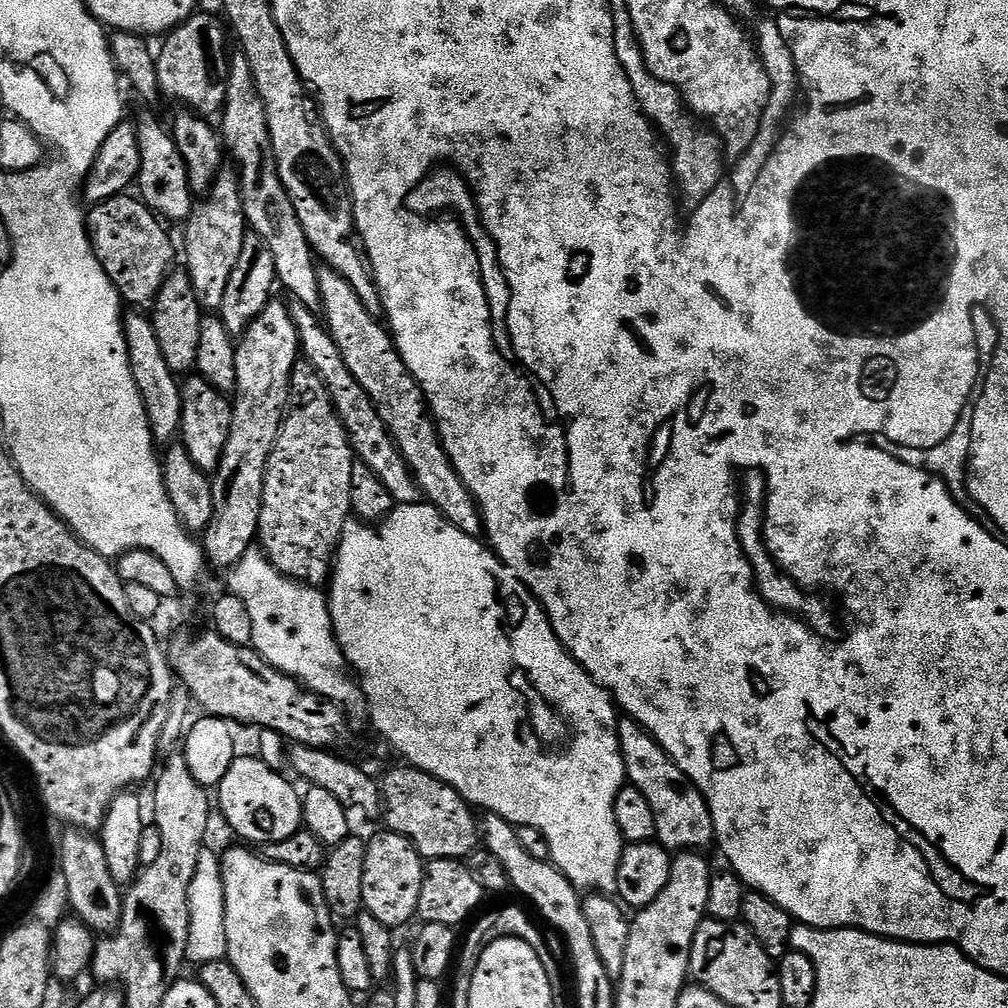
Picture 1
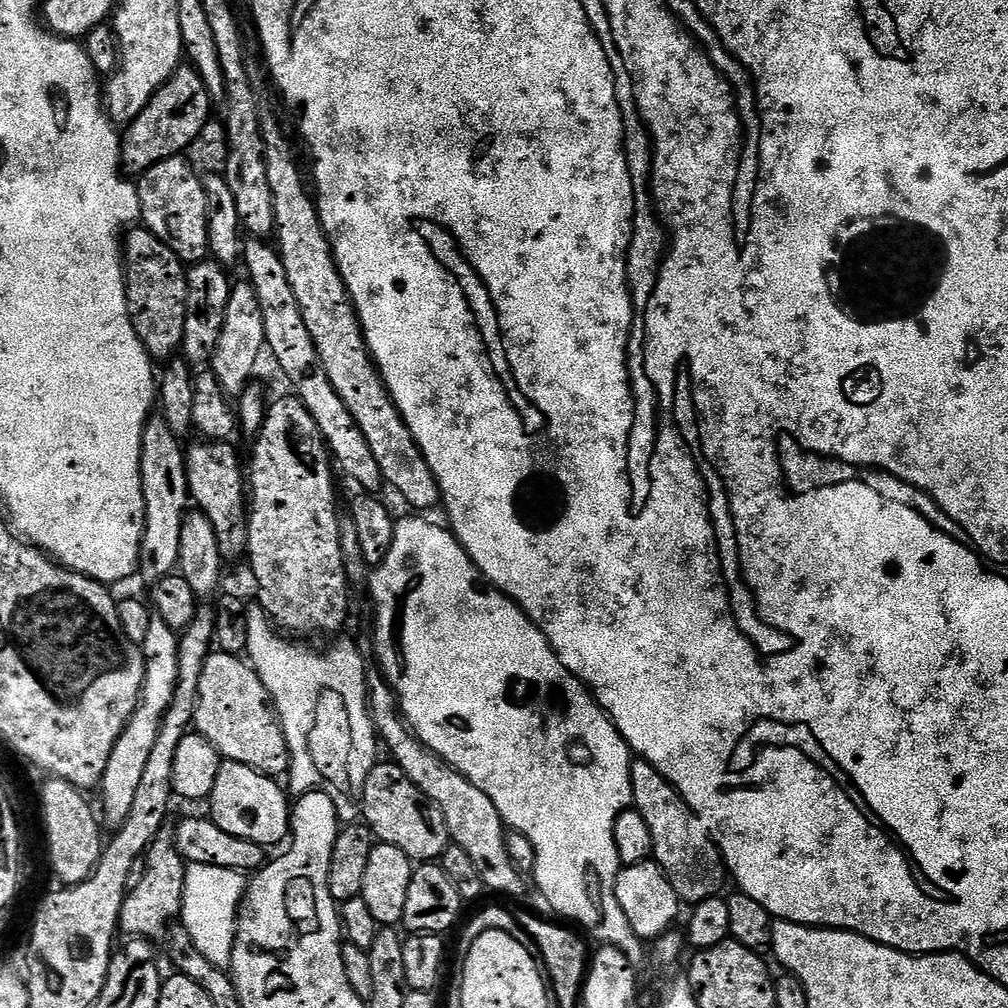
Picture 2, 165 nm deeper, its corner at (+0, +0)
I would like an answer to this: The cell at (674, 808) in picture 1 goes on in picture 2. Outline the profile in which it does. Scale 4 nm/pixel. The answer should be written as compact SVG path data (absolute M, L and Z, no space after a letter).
M639 758L633 759L630 766L630 786L634 810L642 814L654 842L652 859L666 874L670 886L674 886L674 894L688 906L721 895L726 881L724 859L700 819L680 797L680 791L666 782L650 762Z

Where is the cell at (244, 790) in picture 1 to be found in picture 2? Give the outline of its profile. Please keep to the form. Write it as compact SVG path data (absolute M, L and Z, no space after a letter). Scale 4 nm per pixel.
M224 760L210 797L210 819L226 834L234 834L234 838L246 838L261 846L280 844L283 840L285 843L290 836L290 796L276 784L279 783L273 777L242 766L242 762Z

